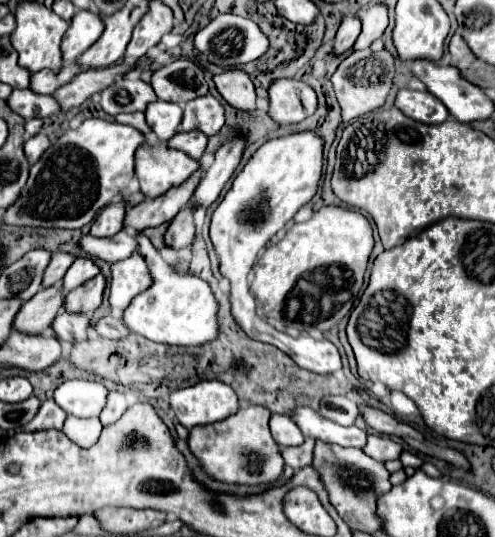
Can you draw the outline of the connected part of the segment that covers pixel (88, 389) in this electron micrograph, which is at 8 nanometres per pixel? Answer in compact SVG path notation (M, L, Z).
M67 380L55 390L53 398L67 414L91 418L101 414L103 406L107 404L107 394L109 390L101 382Z

